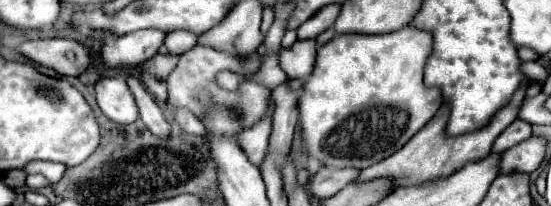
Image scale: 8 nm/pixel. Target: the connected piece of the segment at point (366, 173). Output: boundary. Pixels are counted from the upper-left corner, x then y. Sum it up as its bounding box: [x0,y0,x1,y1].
[356,79,530,187]

